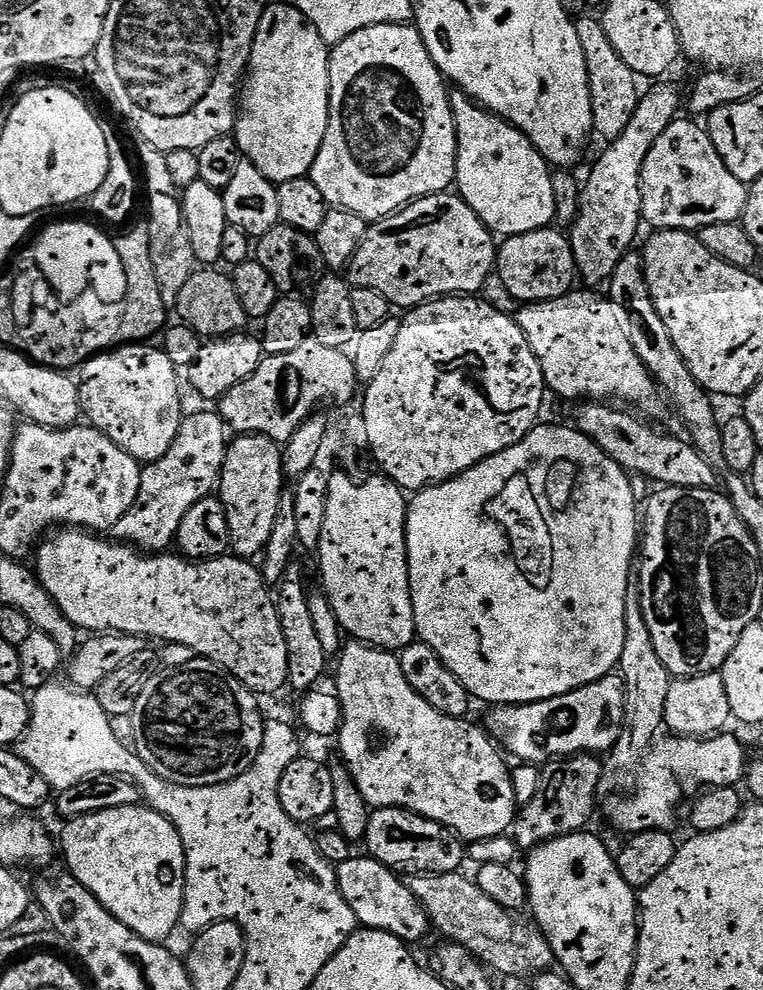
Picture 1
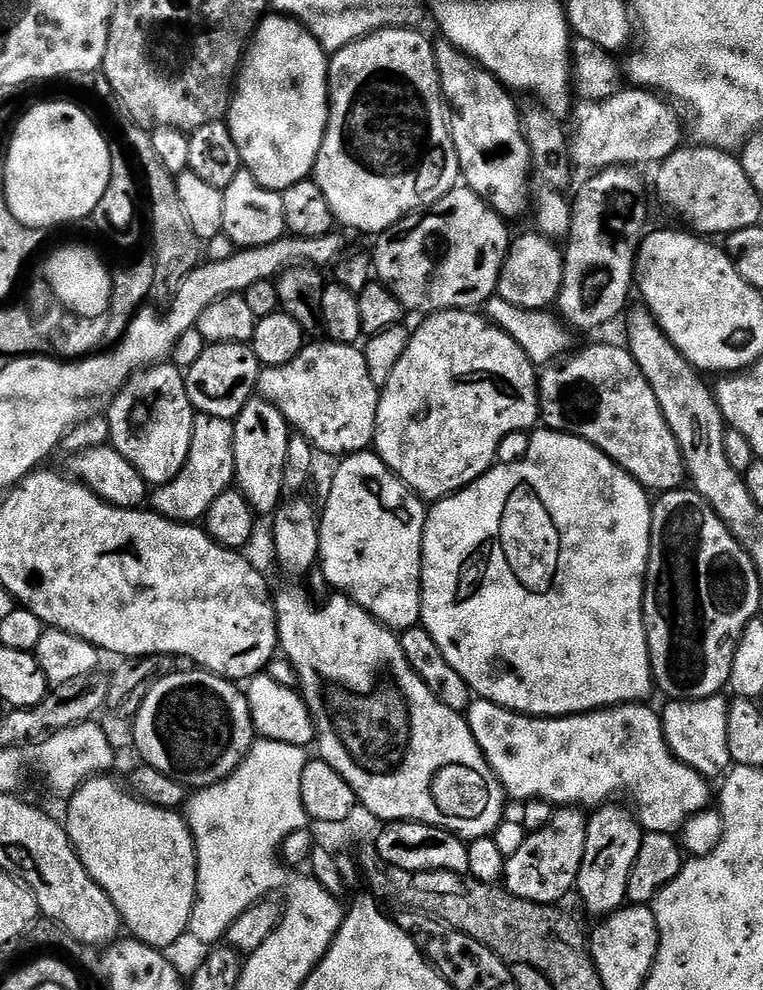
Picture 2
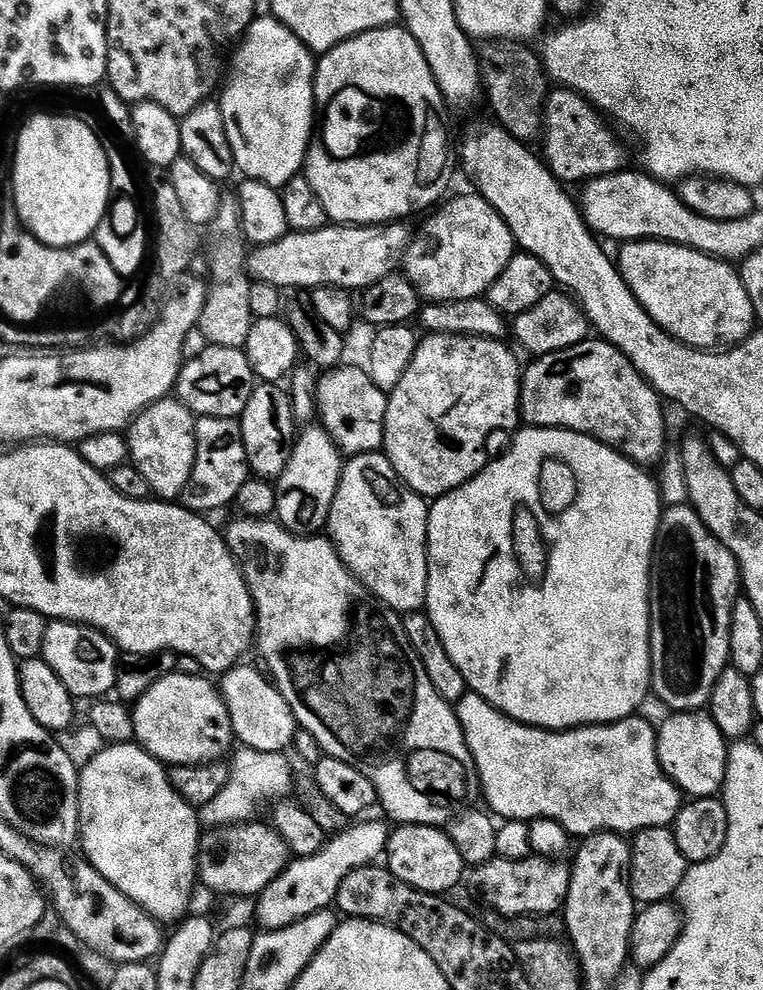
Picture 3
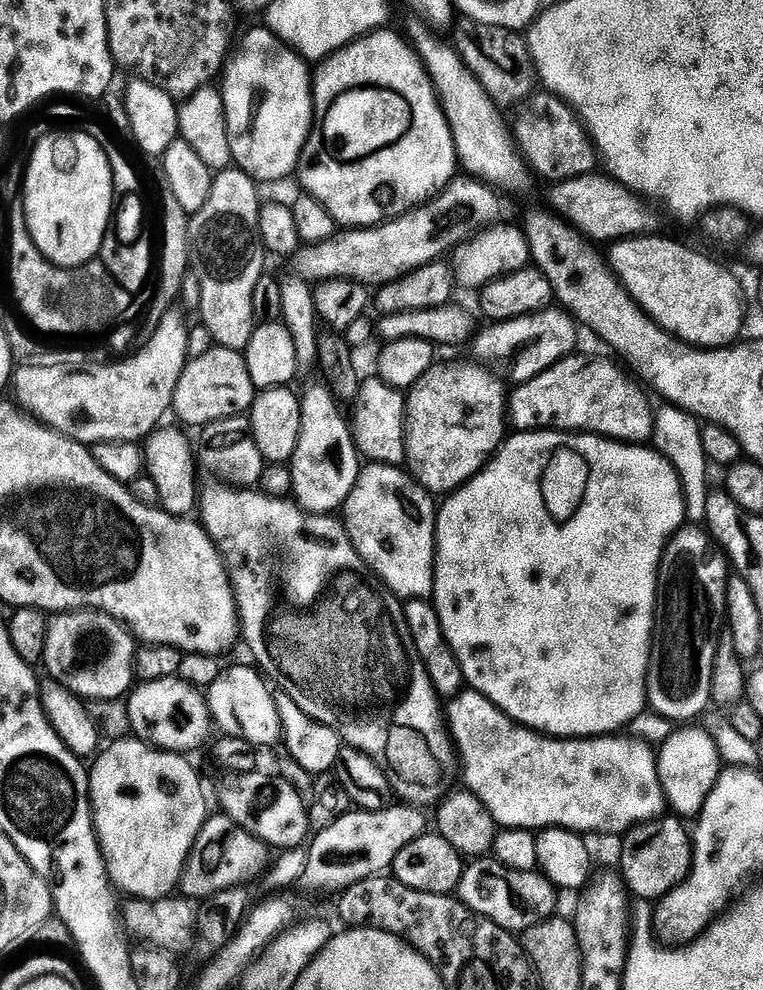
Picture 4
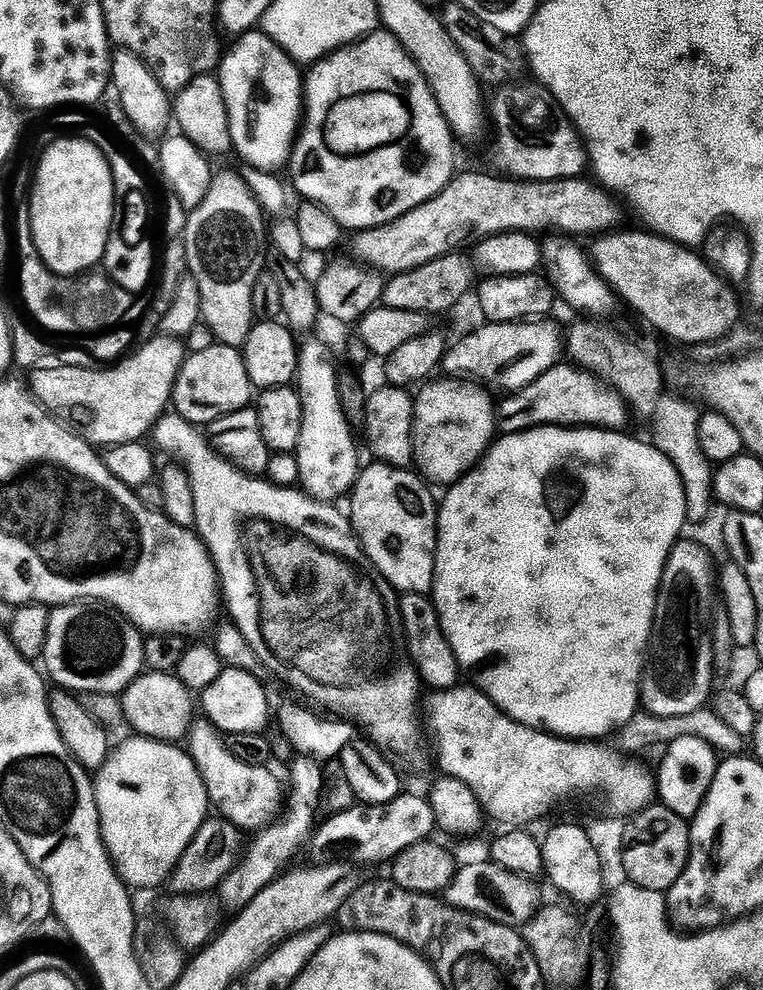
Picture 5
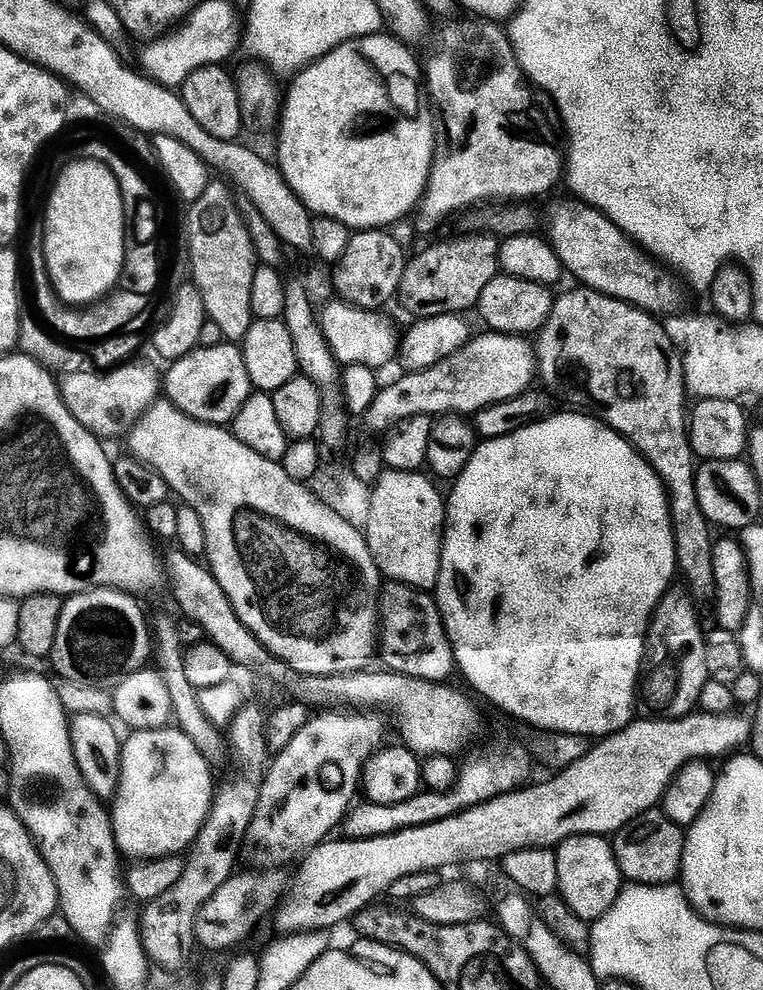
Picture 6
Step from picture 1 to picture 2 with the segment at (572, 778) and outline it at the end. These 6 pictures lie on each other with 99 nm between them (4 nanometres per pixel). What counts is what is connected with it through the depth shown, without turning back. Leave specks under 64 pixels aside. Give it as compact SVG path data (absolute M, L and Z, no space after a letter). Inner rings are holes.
M560 806L551 813L540 829L529 831L522 846L504 861L503 887L513 896L538 902L559 905L560 899L575 889L576 879L584 861L588 816L579 807Z

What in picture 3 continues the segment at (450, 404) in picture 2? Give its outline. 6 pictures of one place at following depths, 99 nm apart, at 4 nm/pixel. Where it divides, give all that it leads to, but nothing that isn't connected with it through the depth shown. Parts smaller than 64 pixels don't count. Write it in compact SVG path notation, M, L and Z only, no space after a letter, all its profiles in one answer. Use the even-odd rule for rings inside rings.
M441 332L425 335L417 343L410 370L402 374L402 382L388 393L388 417L384 423L382 449L400 475L400 481L410 491L425 498L439 498L474 479L490 459L490 453L484 449L488 439L503 428L515 429L521 423L522 364L516 361L515 354L506 345L504 340L447 336Z

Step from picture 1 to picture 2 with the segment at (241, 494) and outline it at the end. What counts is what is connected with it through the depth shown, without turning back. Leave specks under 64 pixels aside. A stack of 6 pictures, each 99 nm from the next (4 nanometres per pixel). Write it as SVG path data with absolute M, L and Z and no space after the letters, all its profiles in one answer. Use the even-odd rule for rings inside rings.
M253 398L236 415L234 421L235 487L244 495L253 513L272 514L280 507L284 490L284 467L290 425L273 404L263 398Z

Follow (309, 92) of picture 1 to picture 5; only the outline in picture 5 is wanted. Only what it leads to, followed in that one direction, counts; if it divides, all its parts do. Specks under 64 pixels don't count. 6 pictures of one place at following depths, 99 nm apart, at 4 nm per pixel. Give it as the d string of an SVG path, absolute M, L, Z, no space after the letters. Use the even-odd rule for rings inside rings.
M253 30L244 33L235 41L232 49L223 53L218 65L218 79L222 94L226 98L226 110L230 114L233 135L232 146L235 155L240 155L245 165L263 172L276 172L287 165L298 129L302 124L302 72L296 61L283 52L263 31Z

